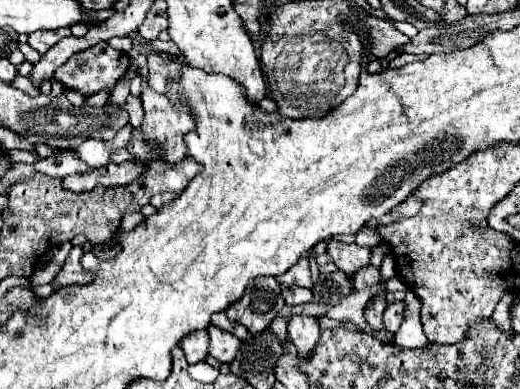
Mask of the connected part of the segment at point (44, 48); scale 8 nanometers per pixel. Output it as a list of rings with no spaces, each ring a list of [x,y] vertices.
[[[57,29],[57,31],[37,31],[29,35],[29,45],[39,53],[45,55],[49,51],[49,47],[53,47],[57,41],[61,41],[63,37],[69,37],[71,29]]]

